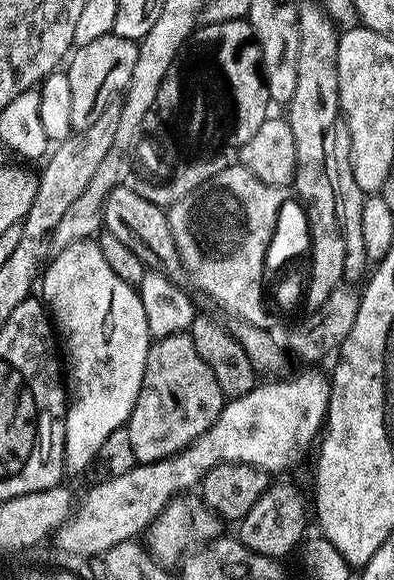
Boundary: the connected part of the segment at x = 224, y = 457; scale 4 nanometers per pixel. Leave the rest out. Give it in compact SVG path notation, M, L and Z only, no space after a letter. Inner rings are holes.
M312 367L309 373L300 373L297 377L292 377L289 381L276 381L280 379L272 379L269 385L264 383L258 383L251 391L241 397L233 397L225 404L224 409L220 412L220 418L216 420L211 427L208 428L204 434L194 442L194 444L188 446L187 449L181 451L181 453L175 453L172 457L167 457L161 461L150 461L147 463L138 463L130 471L126 471L126 475L122 475L119 479L110 479L109 481L101 481L93 484L92 490L84 497L84 502L79 502L78 508L73 512L72 516L68 518L67 524L61 528L54 537L55 544L64 548L66 551L72 551L76 555L84 556L89 559L103 558L105 553L110 551L110 547L118 547L118 543L126 543L133 539L139 538L141 534L150 528L154 523L154 519L158 514L163 511L165 507L176 497L187 494L189 491L195 490L200 484L200 480L206 476L210 470L219 465L253 465L259 469L263 469L265 473L269 475L275 475L275 473L284 473L291 465L296 465L304 456L308 453L308 448L317 444L318 438L321 436L322 430L326 425L326 418L328 416L328 400L330 399L330 391L332 390L332 382L327 372L319 373L319 368Z

